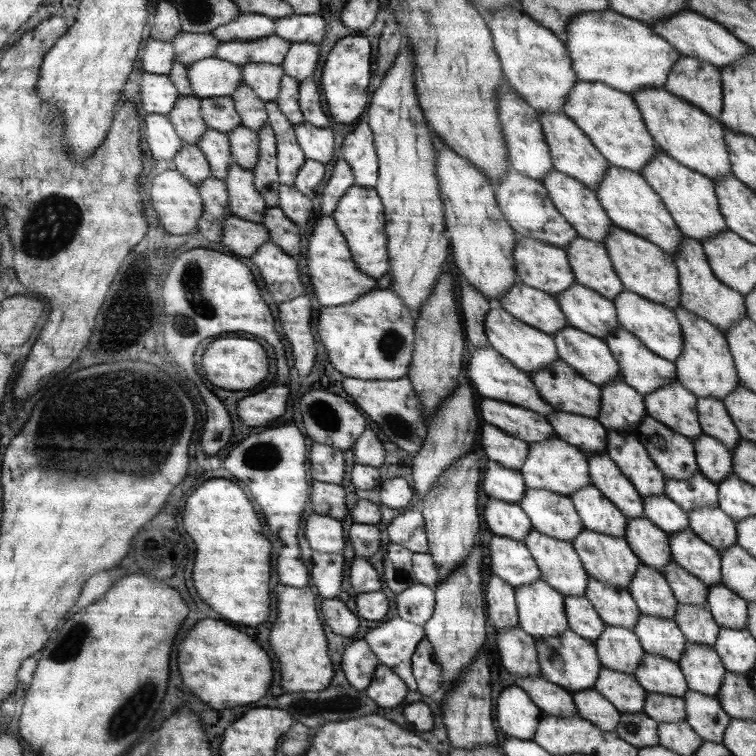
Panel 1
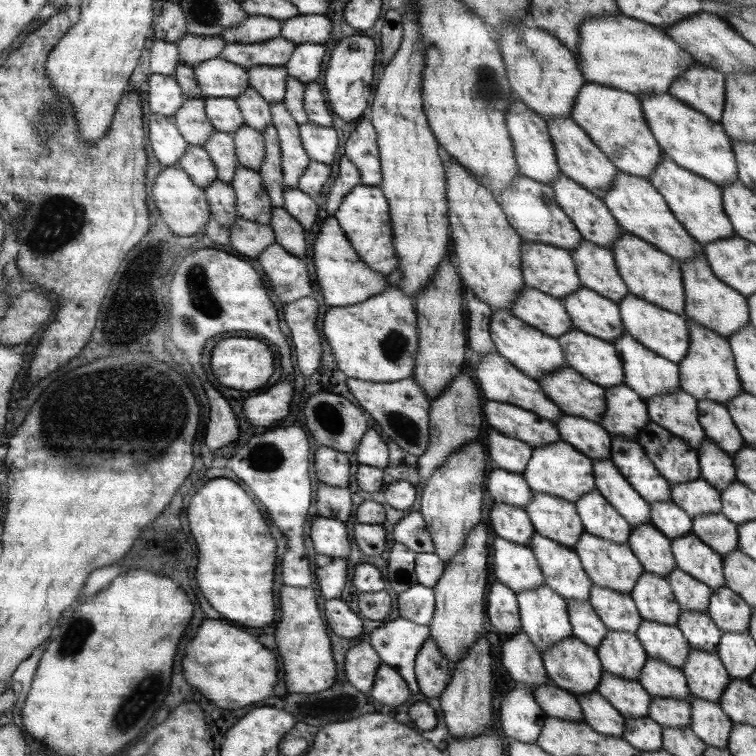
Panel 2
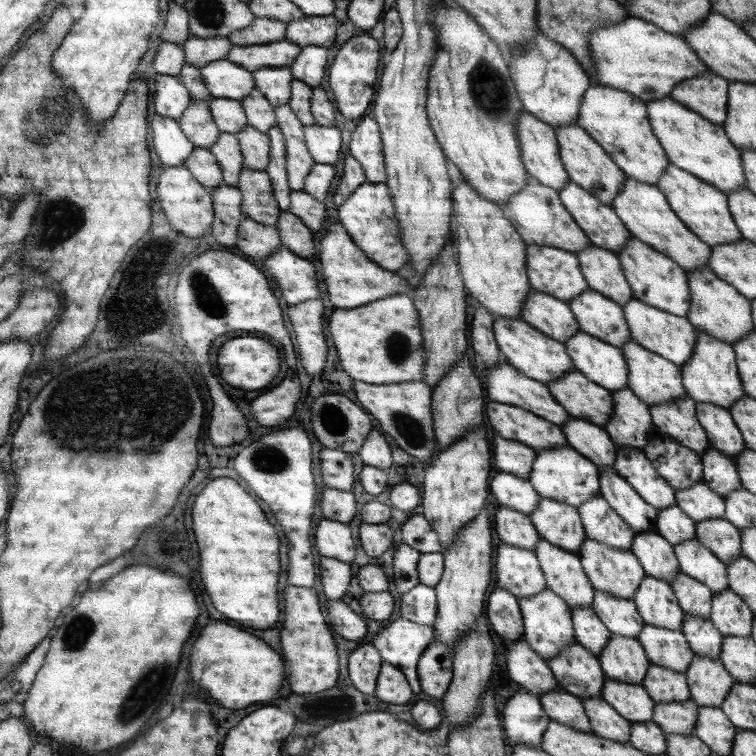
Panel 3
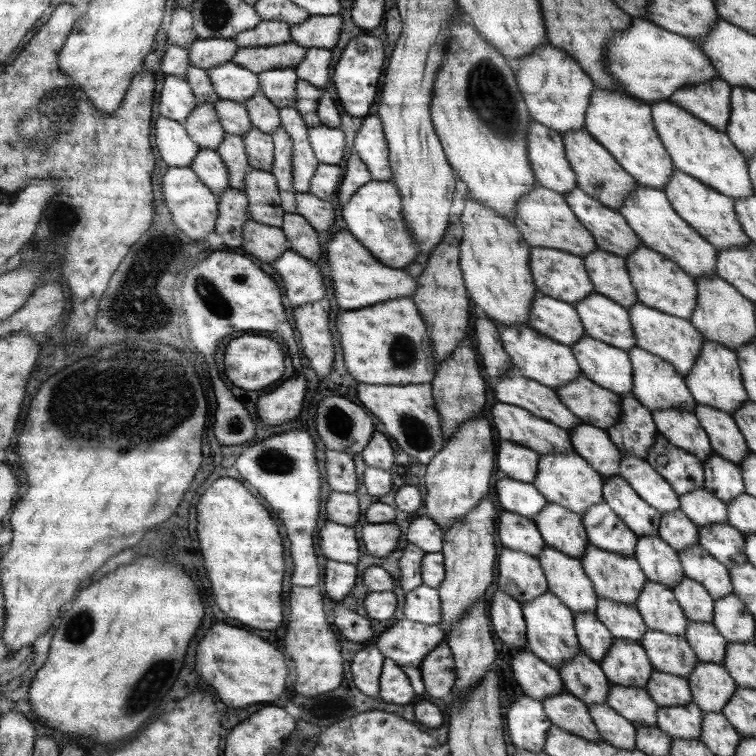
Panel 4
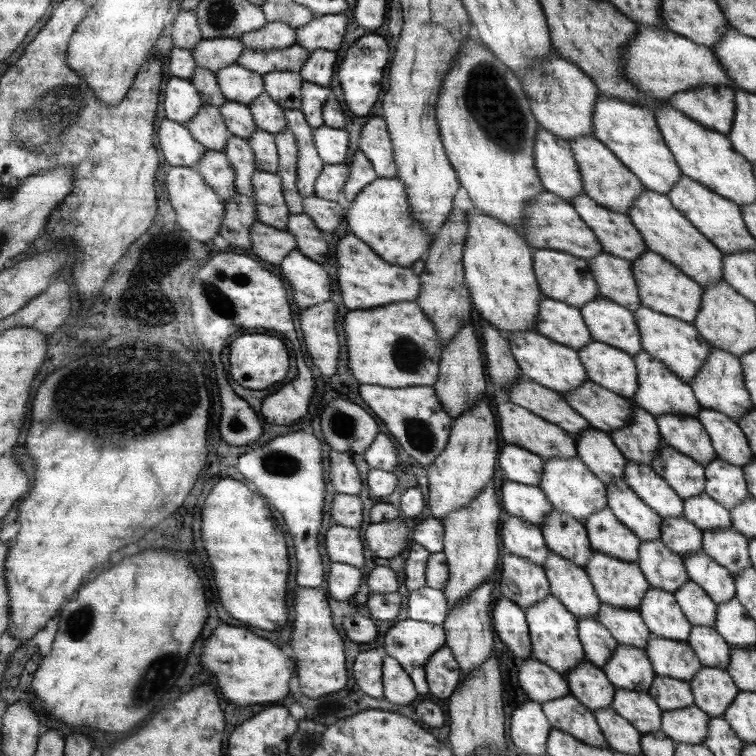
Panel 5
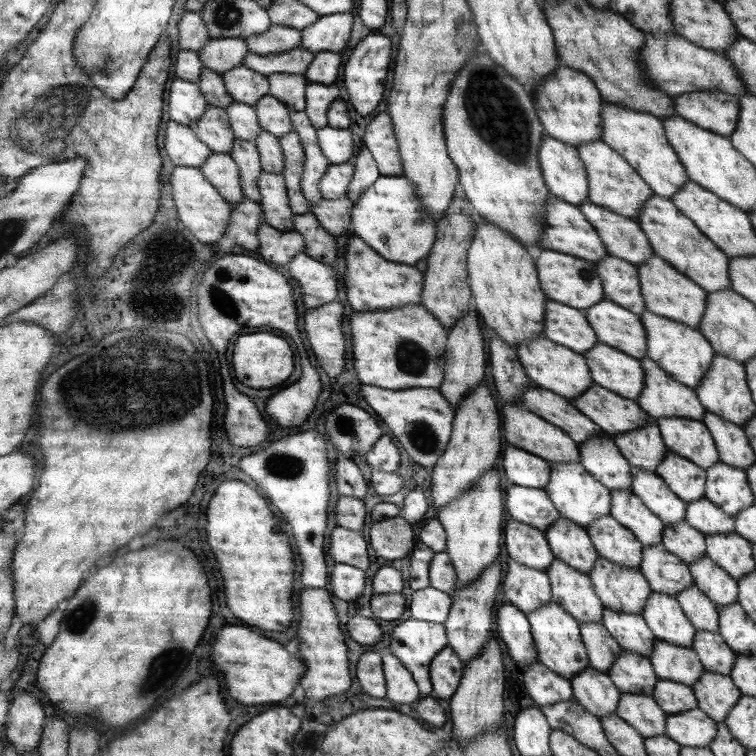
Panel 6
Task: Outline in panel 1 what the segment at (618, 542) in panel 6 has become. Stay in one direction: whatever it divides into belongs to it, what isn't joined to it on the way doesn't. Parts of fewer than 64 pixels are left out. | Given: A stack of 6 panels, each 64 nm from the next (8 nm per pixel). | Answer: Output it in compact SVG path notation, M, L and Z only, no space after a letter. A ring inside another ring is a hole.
M592 484L584 486L569 497L583 519L584 529L625 538L626 516L598 487Z

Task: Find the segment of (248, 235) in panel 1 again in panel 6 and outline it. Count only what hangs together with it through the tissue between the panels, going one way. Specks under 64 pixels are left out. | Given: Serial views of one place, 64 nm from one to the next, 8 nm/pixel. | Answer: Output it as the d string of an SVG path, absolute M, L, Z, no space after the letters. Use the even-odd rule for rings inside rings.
M262 223L258 227L258 240L260 249L256 250L264 260L276 262L276 265L284 266L288 264L298 253L304 252L306 244L304 238L294 230L290 232L280 232Z

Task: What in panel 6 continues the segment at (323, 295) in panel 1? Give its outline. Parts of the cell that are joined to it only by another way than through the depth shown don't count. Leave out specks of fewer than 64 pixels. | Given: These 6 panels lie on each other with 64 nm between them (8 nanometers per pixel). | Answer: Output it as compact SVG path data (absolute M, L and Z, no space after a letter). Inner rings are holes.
M351 234L346 246L346 275L342 278L346 284L348 302L357 312L391 310L402 305L420 304L423 300L424 273L415 266L390 262L354 234Z

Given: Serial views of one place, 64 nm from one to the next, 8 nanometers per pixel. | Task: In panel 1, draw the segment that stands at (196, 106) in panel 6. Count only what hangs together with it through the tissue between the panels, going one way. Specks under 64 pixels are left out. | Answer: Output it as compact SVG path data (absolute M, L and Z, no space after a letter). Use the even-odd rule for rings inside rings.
M145 72L140 78L142 108L150 114L167 115L172 112L180 94L168 75Z

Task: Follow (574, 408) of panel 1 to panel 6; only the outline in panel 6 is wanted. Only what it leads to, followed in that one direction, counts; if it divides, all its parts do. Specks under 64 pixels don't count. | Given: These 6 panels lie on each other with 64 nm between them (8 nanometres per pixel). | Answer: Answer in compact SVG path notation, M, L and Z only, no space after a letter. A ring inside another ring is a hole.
M598 384L570 401L611 437L636 430L652 417L637 401L616 395Z

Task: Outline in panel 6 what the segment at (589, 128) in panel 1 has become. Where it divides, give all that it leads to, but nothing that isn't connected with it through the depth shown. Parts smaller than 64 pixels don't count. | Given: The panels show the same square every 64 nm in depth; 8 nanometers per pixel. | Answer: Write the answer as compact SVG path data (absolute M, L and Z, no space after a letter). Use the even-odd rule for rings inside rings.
M604 102L601 114L604 126L604 141L612 150L618 151L639 172L640 176L652 188L654 195L672 198L688 181L687 171L680 162L675 148L668 142L667 131L663 121L646 111L629 110L628 107L616 103Z

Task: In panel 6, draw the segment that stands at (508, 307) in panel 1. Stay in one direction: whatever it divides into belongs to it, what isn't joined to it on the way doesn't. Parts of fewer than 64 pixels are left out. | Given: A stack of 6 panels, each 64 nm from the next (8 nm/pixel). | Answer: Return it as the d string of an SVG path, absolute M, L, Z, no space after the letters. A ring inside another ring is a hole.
M553 300L548 301L546 308L543 337L582 356L598 344L598 336L584 312Z

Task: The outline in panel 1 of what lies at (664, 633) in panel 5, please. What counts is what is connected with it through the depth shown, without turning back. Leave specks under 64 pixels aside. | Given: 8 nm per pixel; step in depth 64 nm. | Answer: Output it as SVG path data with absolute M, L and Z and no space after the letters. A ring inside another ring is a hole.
M641 562L628 589L644 615L675 620L679 602L664 573Z

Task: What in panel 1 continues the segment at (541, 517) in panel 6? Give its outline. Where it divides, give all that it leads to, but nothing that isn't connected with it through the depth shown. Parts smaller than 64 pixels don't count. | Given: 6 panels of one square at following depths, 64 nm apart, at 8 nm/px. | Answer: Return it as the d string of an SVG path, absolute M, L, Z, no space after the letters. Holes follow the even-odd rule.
M492 461L485 464L484 493L493 499L520 504L527 492L526 479L522 472Z

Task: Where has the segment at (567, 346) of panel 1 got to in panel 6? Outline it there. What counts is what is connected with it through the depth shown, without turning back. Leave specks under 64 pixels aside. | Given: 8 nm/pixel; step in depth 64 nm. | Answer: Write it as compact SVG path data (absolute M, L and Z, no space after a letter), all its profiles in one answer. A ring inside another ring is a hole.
M599 342L583 358L591 368L594 384L634 401L643 393L644 368L638 359Z

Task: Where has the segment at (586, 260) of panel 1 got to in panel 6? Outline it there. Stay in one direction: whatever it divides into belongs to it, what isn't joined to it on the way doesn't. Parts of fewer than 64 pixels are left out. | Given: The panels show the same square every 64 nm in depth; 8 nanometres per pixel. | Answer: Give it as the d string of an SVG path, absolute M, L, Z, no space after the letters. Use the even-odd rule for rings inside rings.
M614 255L602 257L596 270L603 280L604 294L612 302L627 307L628 311L636 315L646 312L647 303L644 302L643 288L640 283L639 268L626 259L616 258Z

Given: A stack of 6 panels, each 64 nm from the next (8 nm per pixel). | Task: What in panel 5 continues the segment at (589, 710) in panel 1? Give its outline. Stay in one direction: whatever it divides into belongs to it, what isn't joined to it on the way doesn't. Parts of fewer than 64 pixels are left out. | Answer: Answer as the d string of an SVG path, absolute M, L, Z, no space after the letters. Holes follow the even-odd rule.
M611 706L594 712L604 738L609 746L628 755L640 755L643 746L640 742L642 731L628 719L619 715Z

